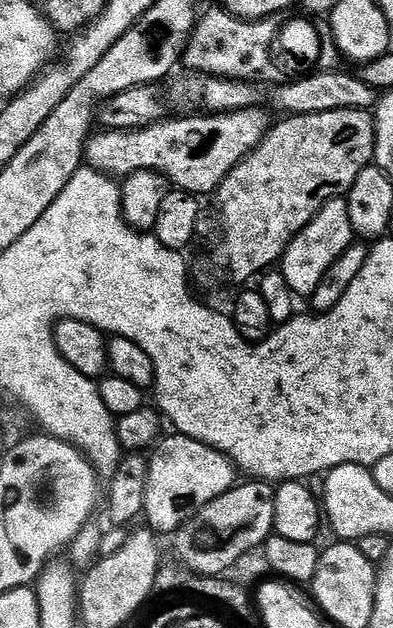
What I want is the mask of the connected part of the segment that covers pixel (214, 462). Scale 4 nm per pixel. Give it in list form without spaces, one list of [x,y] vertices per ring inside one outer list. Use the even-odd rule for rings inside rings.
[[[164,436],[150,454],[147,494],[144,499],[145,517],[151,520],[150,528],[159,535],[171,535],[175,530],[182,529],[192,513],[205,507],[221,494],[228,493],[237,481],[236,466],[220,449],[192,437],[170,436]]]

